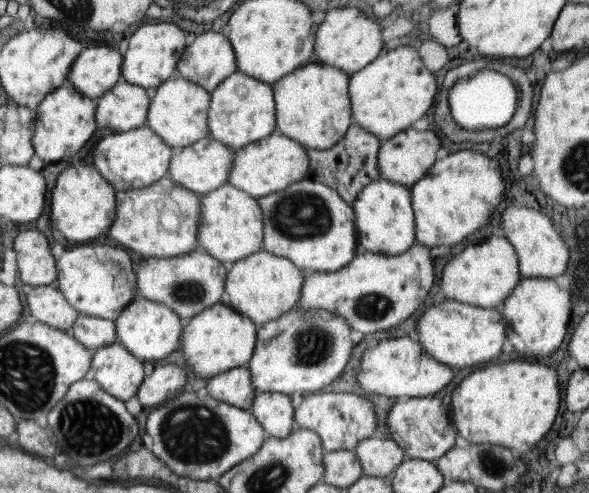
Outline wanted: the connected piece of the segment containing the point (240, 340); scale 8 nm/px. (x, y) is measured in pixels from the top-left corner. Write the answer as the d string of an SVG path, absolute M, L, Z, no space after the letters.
M221 301L186 320L183 338L180 339L180 353L190 363L192 371L200 377L223 374L225 371L247 365L255 353L258 329L254 320Z

